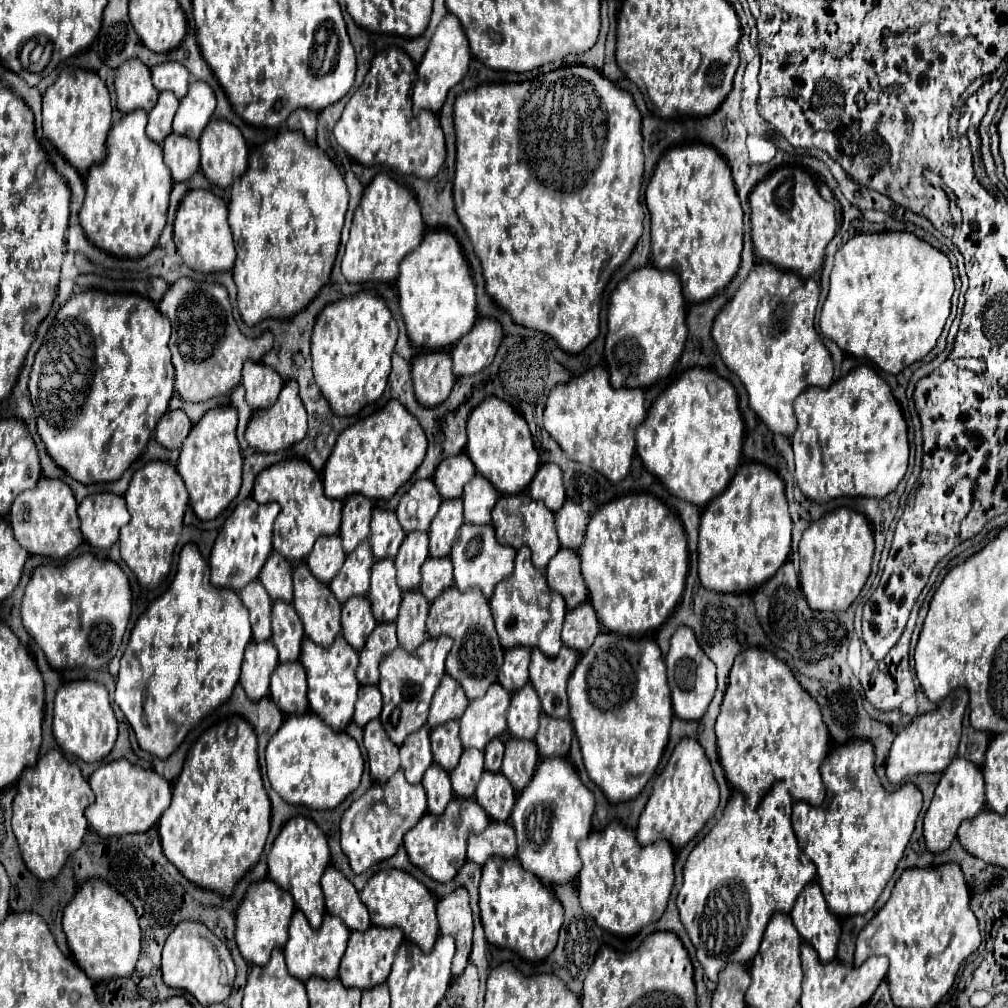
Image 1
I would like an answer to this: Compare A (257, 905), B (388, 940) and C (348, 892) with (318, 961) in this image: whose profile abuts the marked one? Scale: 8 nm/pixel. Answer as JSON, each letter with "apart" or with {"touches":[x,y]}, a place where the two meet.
{"A":{"touches":[287,928]},"B":{"touches":[343,953]},"C":{"touches":[340,919]}}

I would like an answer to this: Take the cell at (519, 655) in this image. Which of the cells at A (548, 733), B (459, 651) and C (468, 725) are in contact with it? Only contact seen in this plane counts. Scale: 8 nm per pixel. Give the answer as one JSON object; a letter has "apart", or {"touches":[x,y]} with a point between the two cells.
{"A":"apart","B":{"touches":[501,665]},"C":{"touches":[504,687]}}

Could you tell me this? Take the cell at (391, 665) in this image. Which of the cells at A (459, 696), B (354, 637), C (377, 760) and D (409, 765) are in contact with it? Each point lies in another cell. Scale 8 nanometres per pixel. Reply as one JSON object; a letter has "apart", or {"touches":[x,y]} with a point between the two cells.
{"A":{"touches":[432,698]},"B":"apart","C":{"touches":[387,733]},"D":{"touches":[411,733]}}

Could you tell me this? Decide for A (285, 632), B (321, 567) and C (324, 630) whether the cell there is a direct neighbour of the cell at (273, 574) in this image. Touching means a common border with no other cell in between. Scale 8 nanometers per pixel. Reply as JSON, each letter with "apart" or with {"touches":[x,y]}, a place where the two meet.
{"A":{"touches":[283,600]},"B":"apart","C":{"touches":[292,583]}}

